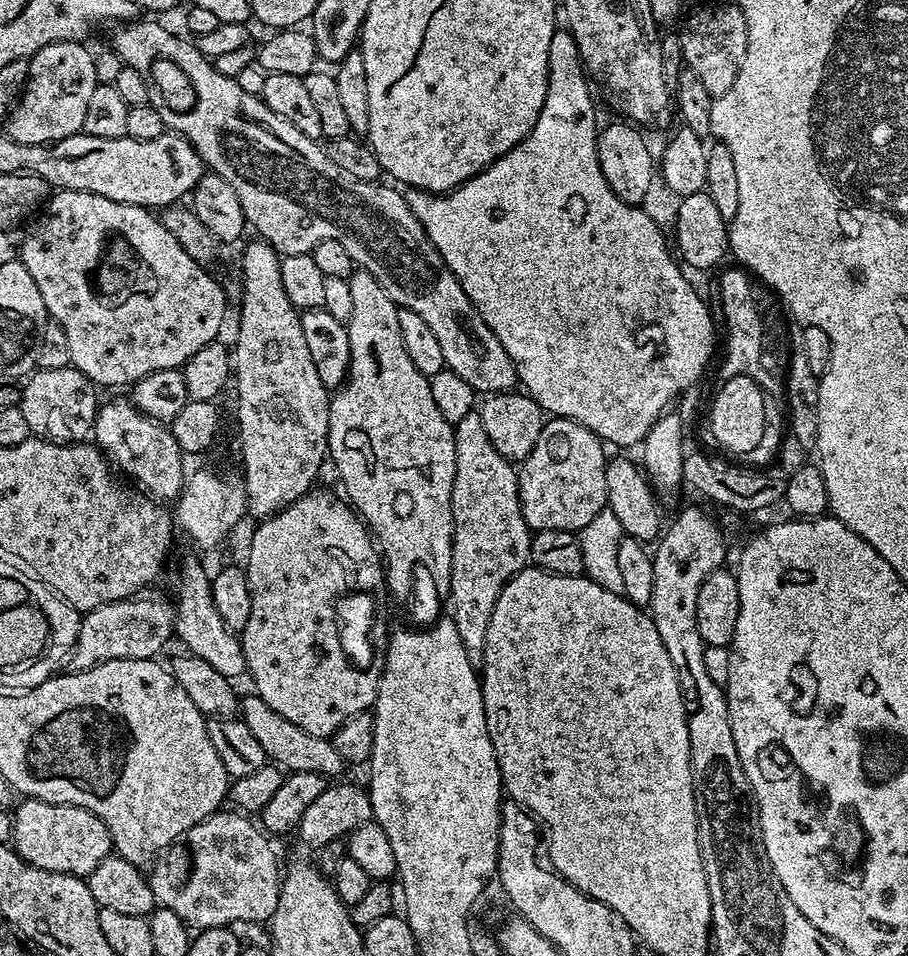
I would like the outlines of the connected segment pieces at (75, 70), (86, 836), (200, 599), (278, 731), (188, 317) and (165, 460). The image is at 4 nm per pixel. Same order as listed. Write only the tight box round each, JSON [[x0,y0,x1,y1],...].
[[6,40,97,145],[11,798,113,878],[174,564,249,678],[238,694,346,778],[18,190,230,388],[94,399,186,502]]

